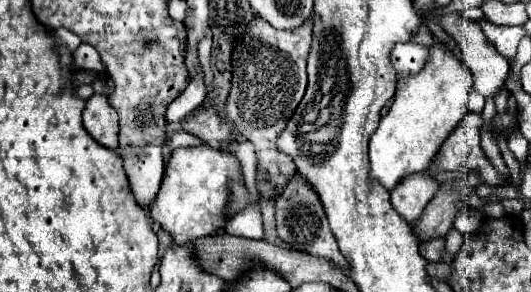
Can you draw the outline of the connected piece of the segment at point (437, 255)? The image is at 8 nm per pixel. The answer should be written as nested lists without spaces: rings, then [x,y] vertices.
[[[435,238],[420,244],[420,254],[428,262],[442,261],[441,255],[445,249],[444,238]]]

